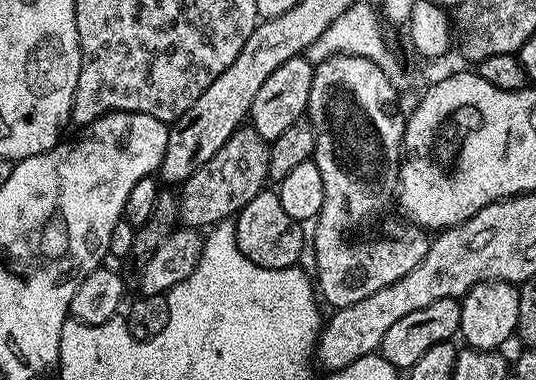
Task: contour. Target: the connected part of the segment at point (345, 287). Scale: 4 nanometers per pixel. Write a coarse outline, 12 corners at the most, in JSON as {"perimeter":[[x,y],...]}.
{"perimeter":[[372,60],[315,65],[316,286],[341,308],[431,239],[353,242],[393,203],[407,115]]}

